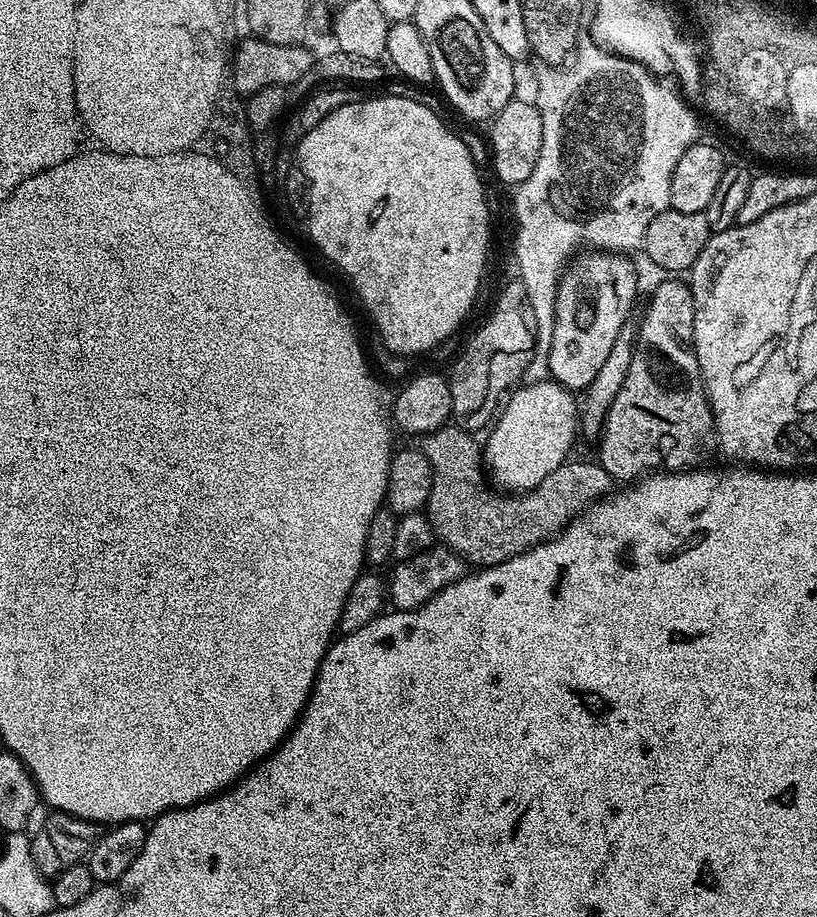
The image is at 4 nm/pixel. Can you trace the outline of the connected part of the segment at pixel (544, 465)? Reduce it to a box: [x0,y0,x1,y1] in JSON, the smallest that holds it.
[482,378,578,494]

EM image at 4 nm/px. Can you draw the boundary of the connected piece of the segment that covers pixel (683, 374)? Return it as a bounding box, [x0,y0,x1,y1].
[598,278,718,482]

